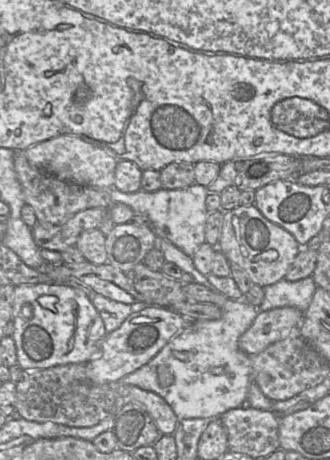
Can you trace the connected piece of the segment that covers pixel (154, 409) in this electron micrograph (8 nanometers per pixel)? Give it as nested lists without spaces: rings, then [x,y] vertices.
[[[134,385],[129,387],[127,402],[142,404],[154,421],[161,435],[172,435],[178,426],[178,418],[172,408],[157,394],[142,390]]]

